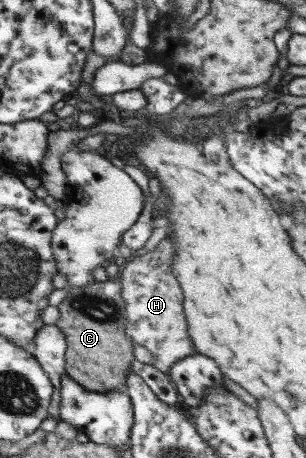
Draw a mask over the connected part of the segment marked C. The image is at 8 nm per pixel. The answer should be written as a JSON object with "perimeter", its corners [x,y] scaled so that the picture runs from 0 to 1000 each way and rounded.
{"perimeter":[[[314,614],[304,620],[271,624],[271,629],[232,629],[212,642],[206,659],[186,668],[199,690],[193,690],[193,699],[180,710],[212,727],[212,742],[219,745],[219,764],[212,769],[216,814],[265,843],[304,856],[408,852],[415,817],[431,808],[428,788],[441,784],[441,775],[435,775],[438,747],[408,725],[415,688],[405,679],[395,633],[395,624],[376,620],[376,616]]]}

